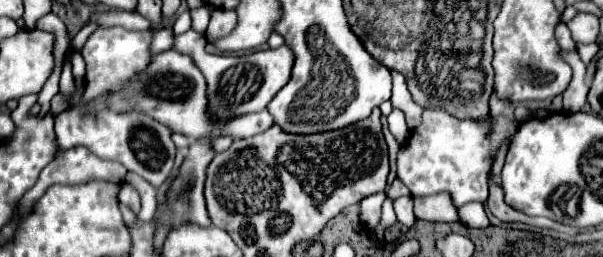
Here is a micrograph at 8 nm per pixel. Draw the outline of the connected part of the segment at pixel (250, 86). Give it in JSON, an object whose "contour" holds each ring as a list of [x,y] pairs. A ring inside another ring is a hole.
{"contour":[[[188,30],[180,36],[176,36],[174,50],[184,52],[196,60],[198,68],[202,70],[204,78],[208,80],[208,100],[210,100],[210,112],[218,120],[228,120],[232,116],[240,116],[244,112],[260,112],[266,108],[266,104],[284,88],[292,76],[294,66],[294,54],[284,44],[274,50],[260,50],[246,56],[220,56],[210,54],[204,50],[204,36],[200,36],[194,30]]]}

